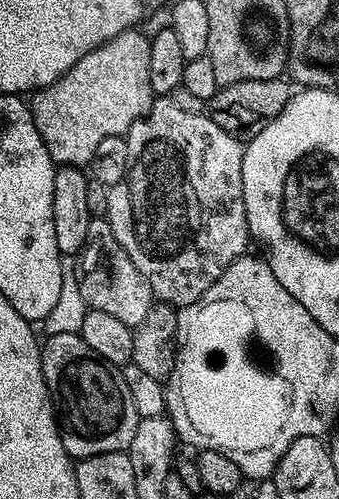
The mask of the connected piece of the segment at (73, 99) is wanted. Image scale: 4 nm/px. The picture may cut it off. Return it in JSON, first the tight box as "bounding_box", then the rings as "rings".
{"bounding_box":[31,29,155,168],"rings":[[[130,29],[119,33],[119,37],[111,37],[99,49],[91,49],[87,57],[79,57],[67,73],[63,73],[51,85],[42,87],[31,99],[31,110],[35,129],[39,129],[39,137],[43,137],[43,145],[47,145],[47,153],[51,153],[54,164],[66,167],[84,168],[91,161],[99,141],[103,137],[125,135],[149,112],[155,102],[151,89],[151,49],[150,36],[144,35],[141,29]]]}

